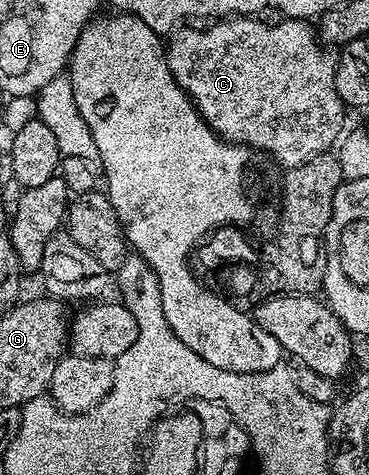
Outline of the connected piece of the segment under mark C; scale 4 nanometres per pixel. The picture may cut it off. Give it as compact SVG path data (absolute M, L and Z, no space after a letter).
M223 17L203 26L206 27L203 31L179 30L169 40L166 60L176 81L201 113L202 120L221 139L254 148L273 159L279 168L289 169L329 152L339 142L348 108L336 87L338 60L335 52L320 42L315 24L305 19L262 22L266 21L258 17Z

